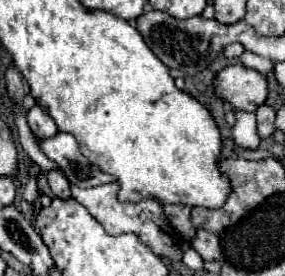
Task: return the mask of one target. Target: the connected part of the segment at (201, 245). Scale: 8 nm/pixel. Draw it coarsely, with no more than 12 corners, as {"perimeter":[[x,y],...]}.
{"perimeter":[[197,230],[191,248],[203,260],[219,260],[219,238]]}

